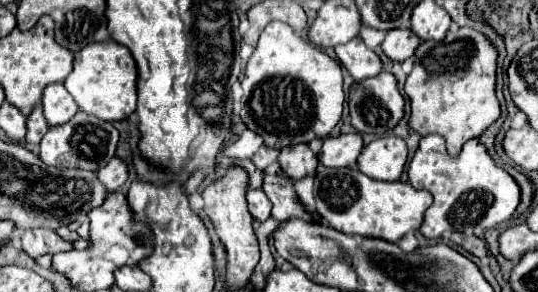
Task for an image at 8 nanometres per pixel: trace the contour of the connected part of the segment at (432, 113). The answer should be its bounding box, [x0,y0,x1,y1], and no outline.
[403,27,501,155]

